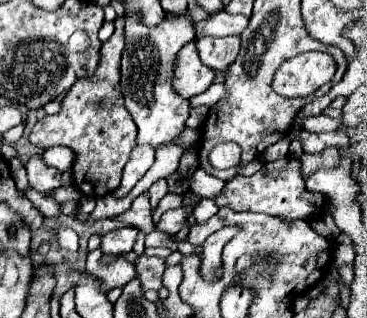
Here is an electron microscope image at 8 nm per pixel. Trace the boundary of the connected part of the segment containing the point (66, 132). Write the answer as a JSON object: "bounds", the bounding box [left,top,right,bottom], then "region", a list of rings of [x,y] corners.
{"bounds":[29,18,137,198],"region":[[[117,18],[113,36],[101,48],[99,70],[87,78],[77,80],[77,84],[69,88],[61,112],[39,120],[29,134],[31,144],[41,152],[53,146],[67,146],[75,152],[73,184],[87,198],[101,198],[119,188],[123,166],[127,164],[131,150],[135,148],[137,126],[133,124],[119,90],[119,62],[123,46],[123,18]]]}

